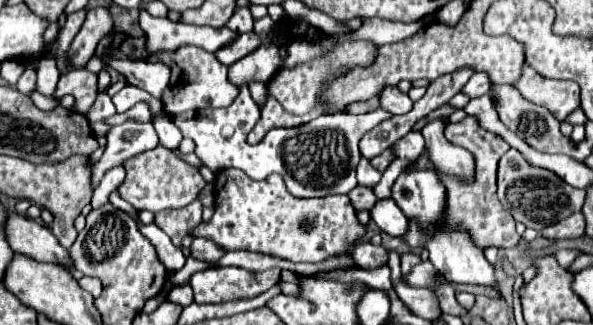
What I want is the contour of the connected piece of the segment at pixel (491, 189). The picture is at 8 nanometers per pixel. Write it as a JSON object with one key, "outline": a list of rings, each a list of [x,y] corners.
{"outline":[[[467,116],[459,124],[447,124],[445,138],[451,144],[461,146],[473,154],[473,158],[475,158],[473,182],[463,182],[457,176],[445,176],[445,174],[437,172],[435,164],[427,156],[427,150],[423,150],[423,154],[415,160],[415,164],[411,164],[413,170],[415,168],[433,170],[439,176],[439,180],[443,182],[443,186],[447,188],[443,224],[447,224],[447,228],[459,228],[463,232],[469,232],[471,240],[475,240],[473,244],[481,250],[485,250],[489,246],[503,248],[503,250],[515,248],[521,242],[521,236],[515,232],[513,216],[497,200],[497,162],[509,150],[509,144],[505,140],[499,140],[499,136],[491,136],[489,132],[483,132],[483,128],[479,128],[479,124],[475,124],[475,120],[471,120],[471,116]]]}

